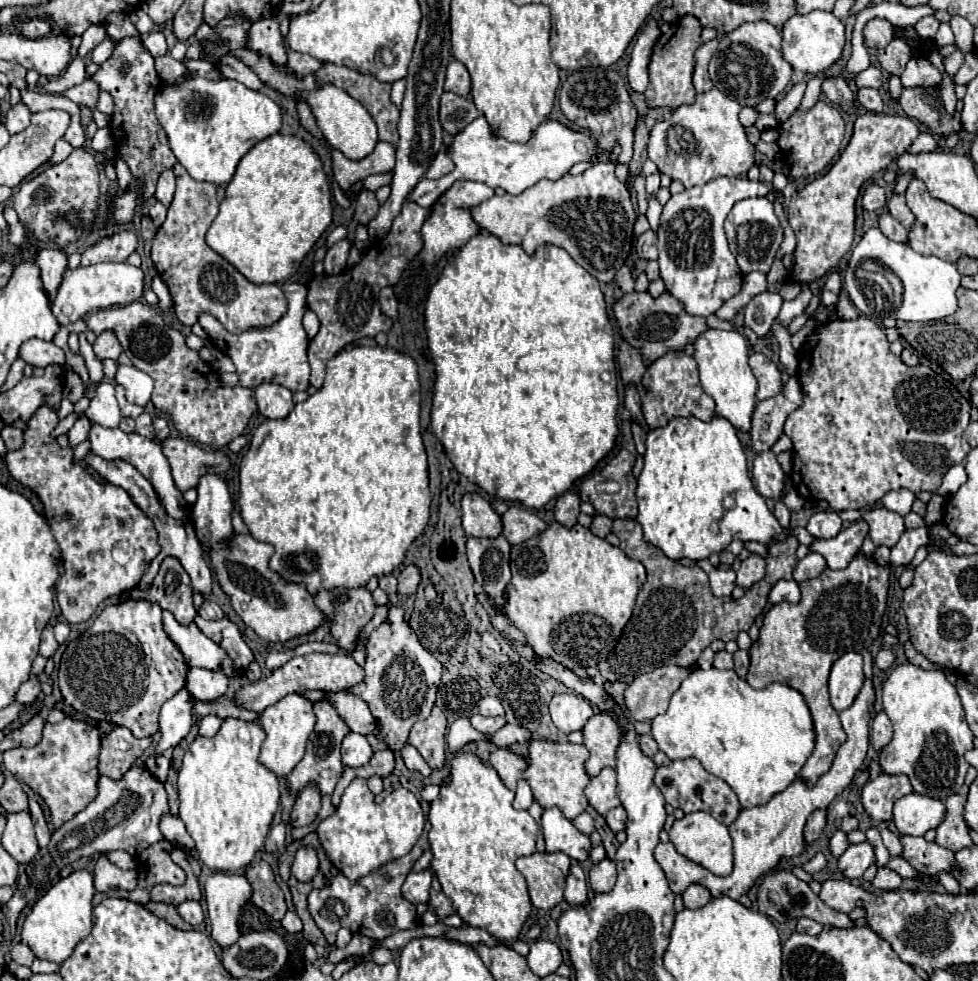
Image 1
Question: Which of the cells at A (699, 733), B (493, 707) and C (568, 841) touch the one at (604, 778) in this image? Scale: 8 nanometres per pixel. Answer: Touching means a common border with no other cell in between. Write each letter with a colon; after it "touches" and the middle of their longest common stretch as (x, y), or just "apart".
A: apart
B: apart
C: apart

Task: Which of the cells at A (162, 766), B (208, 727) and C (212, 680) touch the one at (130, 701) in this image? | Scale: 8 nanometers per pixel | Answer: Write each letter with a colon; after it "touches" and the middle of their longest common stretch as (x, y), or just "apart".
A: apart
B: apart
C: touches (186, 677)

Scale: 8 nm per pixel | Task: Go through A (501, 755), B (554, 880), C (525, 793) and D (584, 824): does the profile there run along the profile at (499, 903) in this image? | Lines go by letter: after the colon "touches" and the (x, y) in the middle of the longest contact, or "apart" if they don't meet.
A: touches (499, 777)
B: touches (524, 877)
C: touches (514, 807)
D: apart

